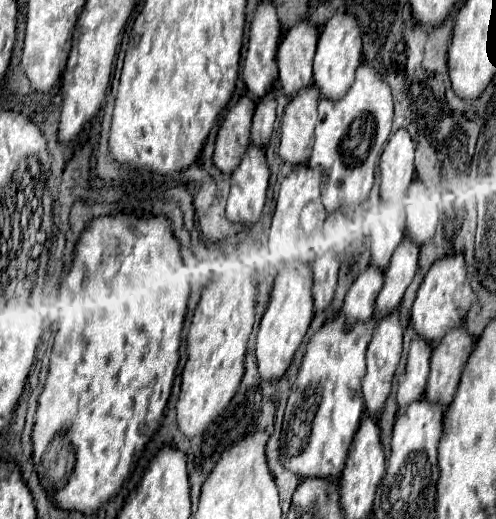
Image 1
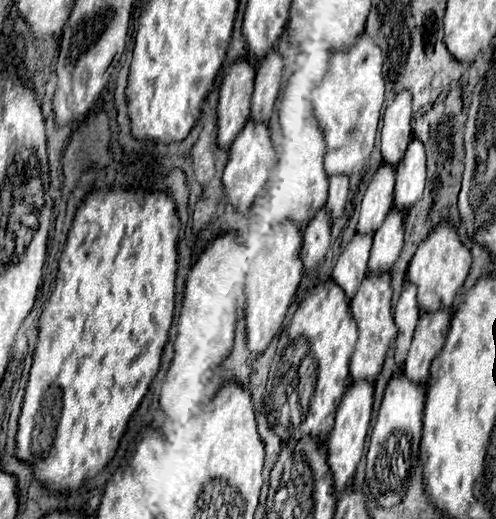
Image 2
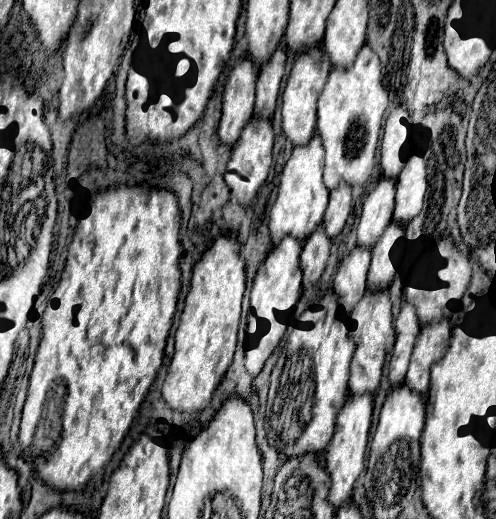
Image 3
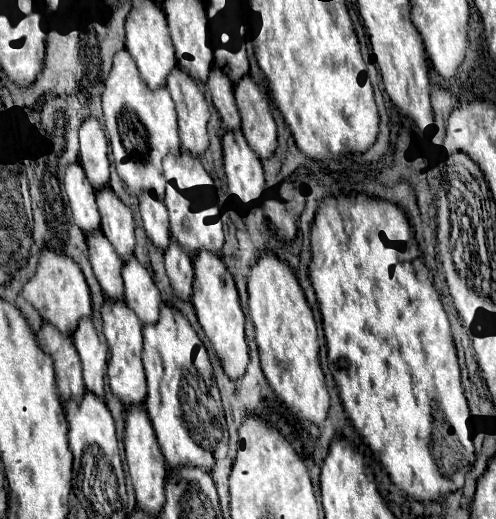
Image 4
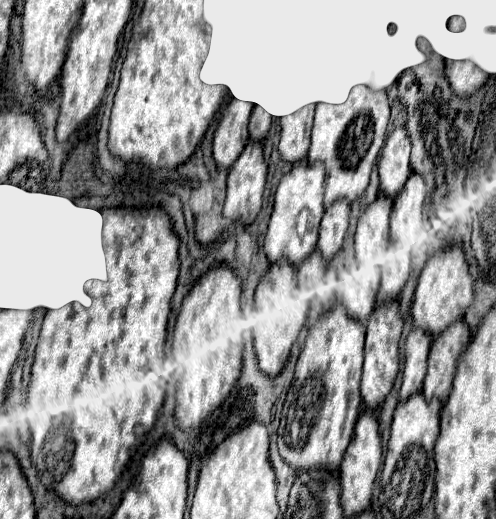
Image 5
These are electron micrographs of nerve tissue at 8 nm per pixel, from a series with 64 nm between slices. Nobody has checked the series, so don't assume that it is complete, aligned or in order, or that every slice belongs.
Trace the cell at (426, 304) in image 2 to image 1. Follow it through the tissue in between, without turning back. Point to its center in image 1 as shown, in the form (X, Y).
(443, 301)

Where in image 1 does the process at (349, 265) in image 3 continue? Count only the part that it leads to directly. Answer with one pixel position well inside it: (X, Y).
(359, 306)

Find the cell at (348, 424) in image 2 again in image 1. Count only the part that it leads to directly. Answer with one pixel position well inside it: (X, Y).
(365, 468)

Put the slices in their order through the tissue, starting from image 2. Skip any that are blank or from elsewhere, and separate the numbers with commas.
2, 3, 4, 5, 1

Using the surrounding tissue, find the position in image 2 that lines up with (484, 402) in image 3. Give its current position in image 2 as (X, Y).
(486, 393)

